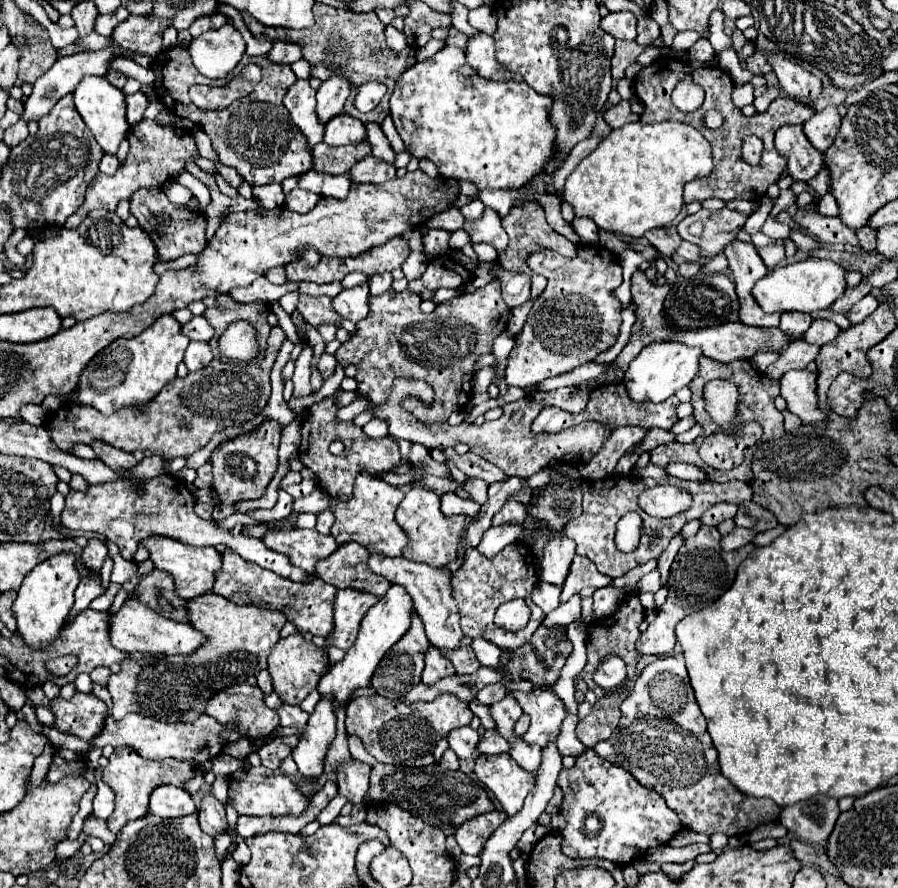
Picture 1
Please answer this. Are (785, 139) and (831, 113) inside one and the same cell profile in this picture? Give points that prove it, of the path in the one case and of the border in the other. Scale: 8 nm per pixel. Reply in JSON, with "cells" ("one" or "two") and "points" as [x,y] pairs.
{"cells":"two","points":[[803,125],[804,134],[810,141],[810,144],[816,150],[823,153]]}

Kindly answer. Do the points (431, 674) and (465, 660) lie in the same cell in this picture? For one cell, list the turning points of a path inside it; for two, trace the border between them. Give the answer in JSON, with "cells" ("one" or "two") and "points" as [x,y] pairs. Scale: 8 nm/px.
{"cells":"two","points":[[439,649],[439,651],[442,653],[442,656],[450,660],[450,662],[452,662],[455,668],[455,673]]}

